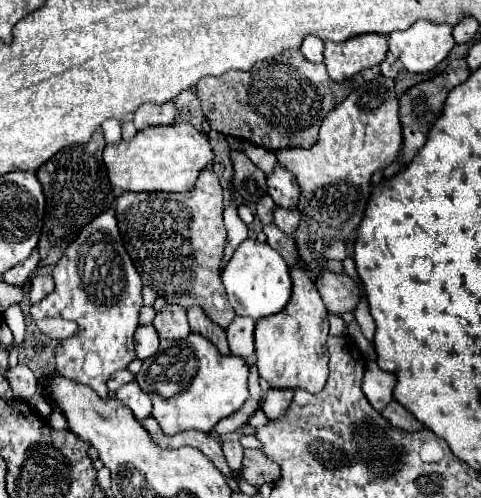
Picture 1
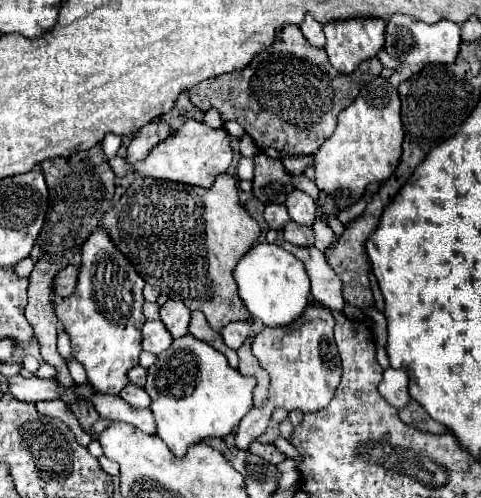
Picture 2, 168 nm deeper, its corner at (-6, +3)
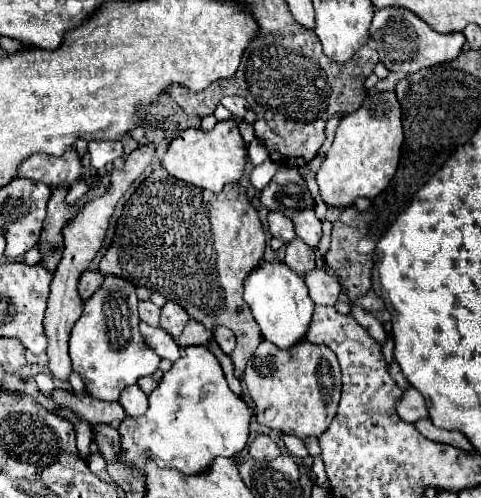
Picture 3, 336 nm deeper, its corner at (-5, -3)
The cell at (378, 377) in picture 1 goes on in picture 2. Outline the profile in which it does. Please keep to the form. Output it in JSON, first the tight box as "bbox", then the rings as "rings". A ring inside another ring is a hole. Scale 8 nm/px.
{"bbox":[378,368,410,408],"rings":[[[388,368],[384,370],[384,378],[378,386],[378,392],[382,394],[382,398],[394,406],[394,408],[404,408],[406,402],[410,400],[410,394],[408,394],[408,374],[404,370],[394,370],[394,368]]]}

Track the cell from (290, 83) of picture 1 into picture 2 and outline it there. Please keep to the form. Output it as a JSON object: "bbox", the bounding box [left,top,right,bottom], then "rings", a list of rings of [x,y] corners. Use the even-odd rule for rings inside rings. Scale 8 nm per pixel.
{"bbox":[188,26,354,158],"rings":[[[286,26],[276,42],[260,52],[244,70],[208,78],[188,90],[190,100],[200,110],[216,108],[222,122],[238,122],[256,146],[270,158],[292,154],[314,154],[334,132],[336,116],[354,102],[352,80],[328,64],[322,48],[306,42],[298,26]]]}

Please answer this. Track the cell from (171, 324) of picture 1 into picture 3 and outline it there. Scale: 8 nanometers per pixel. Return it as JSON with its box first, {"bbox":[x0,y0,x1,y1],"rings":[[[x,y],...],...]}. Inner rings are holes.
{"bbox":[161,302,189,338],"rings":[[[167,302],[161,308],[161,328],[167,330],[173,338],[177,338],[181,334],[187,320],[189,320],[189,314],[185,314],[185,310],[181,306],[177,306],[175,302]]]}

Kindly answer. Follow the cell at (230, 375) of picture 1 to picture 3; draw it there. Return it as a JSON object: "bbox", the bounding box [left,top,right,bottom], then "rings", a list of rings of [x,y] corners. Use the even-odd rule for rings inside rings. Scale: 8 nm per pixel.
{"bbox":[121,346,253,476],"rings":[[[187,346],[183,356],[173,364],[169,372],[165,372],[159,386],[149,394],[149,410],[139,418],[125,418],[121,422],[121,462],[139,474],[145,466],[145,460],[153,460],[159,468],[175,468],[187,476],[205,474],[217,456],[233,458],[245,448],[251,416],[253,410],[229,390],[219,360],[213,358],[213,354],[203,346]]]}

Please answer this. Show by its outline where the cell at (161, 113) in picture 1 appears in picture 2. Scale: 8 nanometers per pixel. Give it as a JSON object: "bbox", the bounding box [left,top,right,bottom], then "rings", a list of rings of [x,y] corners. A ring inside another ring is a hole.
{"bbox":[126,120,170,162],"rings":[[[152,120],[152,122],[144,124],[136,132],[136,136],[132,138],[132,142],[128,146],[128,156],[126,158],[132,160],[132,162],[144,158],[150,152],[150,148],[154,148],[158,142],[166,140],[168,134],[170,134],[170,124],[166,124],[162,120]]]}

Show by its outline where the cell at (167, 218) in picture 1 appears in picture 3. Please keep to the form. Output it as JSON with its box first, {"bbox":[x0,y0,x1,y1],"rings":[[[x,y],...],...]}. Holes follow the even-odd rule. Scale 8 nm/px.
{"bbox":[99,92,267,380],"rings":[[[167,92],[137,116],[141,116],[141,122],[133,126],[127,136],[139,146],[155,146],[155,172],[151,172],[125,202],[113,244],[105,252],[99,272],[163,294],[167,300],[181,304],[191,318],[209,330],[213,330],[213,326],[231,328],[237,338],[231,360],[241,380],[247,360],[263,340],[243,300],[243,280],[263,262],[267,244],[257,210],[239,184],[227,186],[221,194],[213,194],[171,178],[161,168],[161,156],[167,152],[171,140],[185,128],[199,128],[199,118],[187,116]]]}

